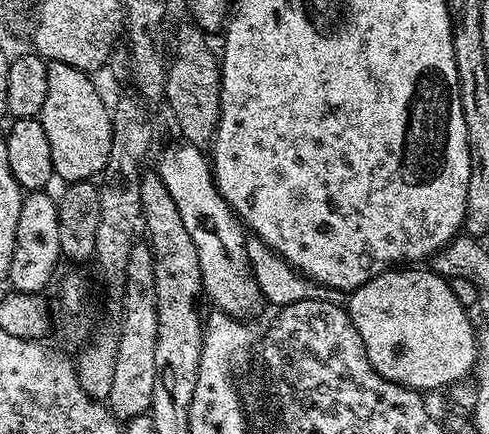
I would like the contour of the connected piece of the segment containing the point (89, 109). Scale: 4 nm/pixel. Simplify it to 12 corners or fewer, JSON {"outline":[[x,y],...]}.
{"outline":[[49,62],[39,117],[54,175],[96,179],[112,113],[97,82]]}

